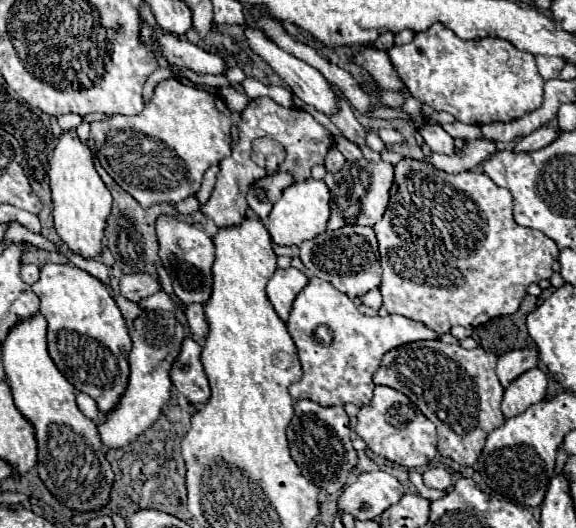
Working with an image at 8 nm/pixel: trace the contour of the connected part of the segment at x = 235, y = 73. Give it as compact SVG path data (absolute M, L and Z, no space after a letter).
M233 66L233 68L229 68L225 76L231 82L231 86L233 88L235 88L236 90L239 90L239 92L244 93L242 82L246 78L246 75L245 75L245 72L243 72L243 70L239 68L239 66Z

